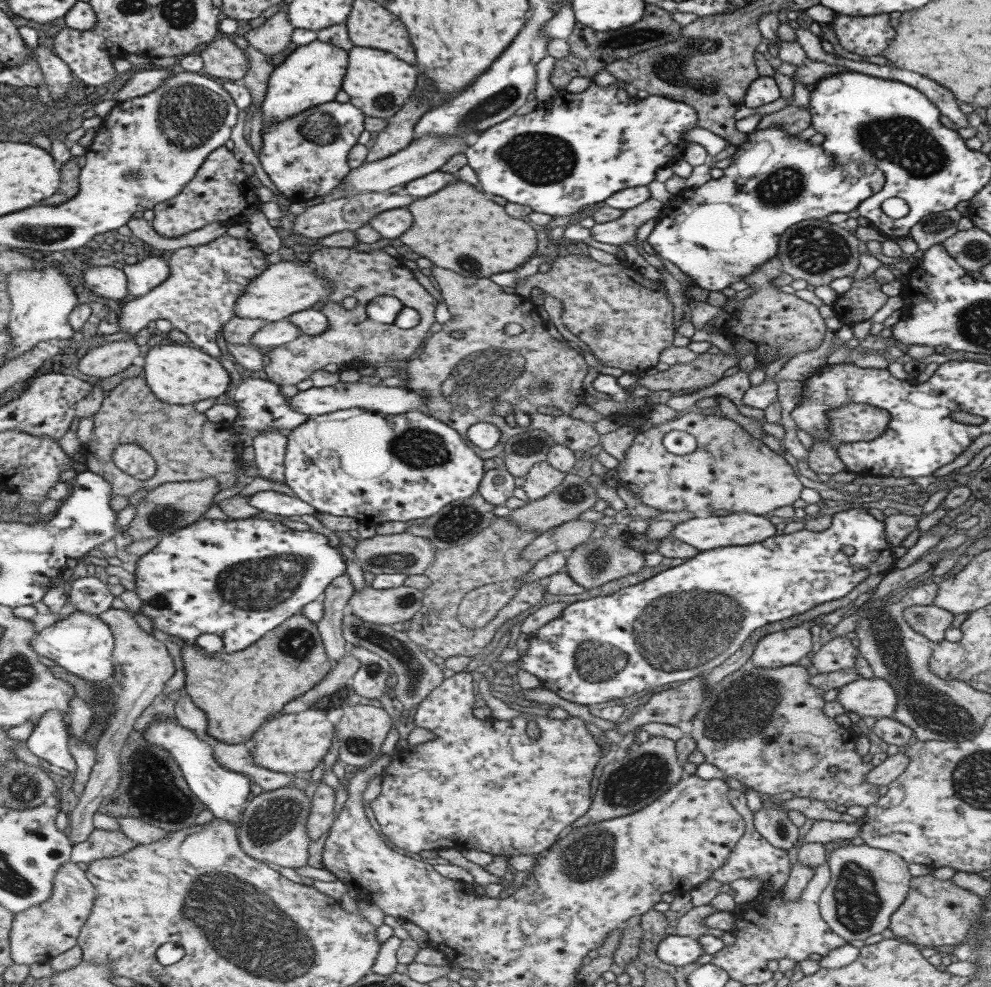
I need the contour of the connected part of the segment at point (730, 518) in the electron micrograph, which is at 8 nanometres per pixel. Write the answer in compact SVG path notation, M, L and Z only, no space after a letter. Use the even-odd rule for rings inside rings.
M729 513L727 516L713 516L710 514L698 514L685 522L677 522L671 528L670 536L695 548L699 551L707 551L720 547L753 545L757 541L763 541L775 535L775 523L761 516L751 513Z

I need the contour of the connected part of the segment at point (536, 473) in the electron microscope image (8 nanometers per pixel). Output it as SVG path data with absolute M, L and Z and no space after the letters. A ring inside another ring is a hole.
M546 460L541 461L531 465L521 488L529 501L537 501L556 489L566 475L553 468Z

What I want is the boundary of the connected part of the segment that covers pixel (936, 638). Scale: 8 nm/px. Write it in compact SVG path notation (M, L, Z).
M912 605L902 608L902 618L914 632L931 644L943 641L943 633L951 627L953 614L930 605Z

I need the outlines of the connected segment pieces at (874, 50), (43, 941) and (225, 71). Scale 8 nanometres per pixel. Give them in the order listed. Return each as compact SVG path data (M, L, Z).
M834 14L829 24L844 50L861 57L869 57L883 56L891 38L895 36L889 20L887 14L863 17Z
M76 862L64 864L54 878L54 895L43 904L16 914L11 931L11 948L17 964L47 963L57 954L78 945L81 929L87 922L97 896L95 885Z
M221 35L194 52L202 60L203 72L218 81L242 82L247 72L247 55Z

